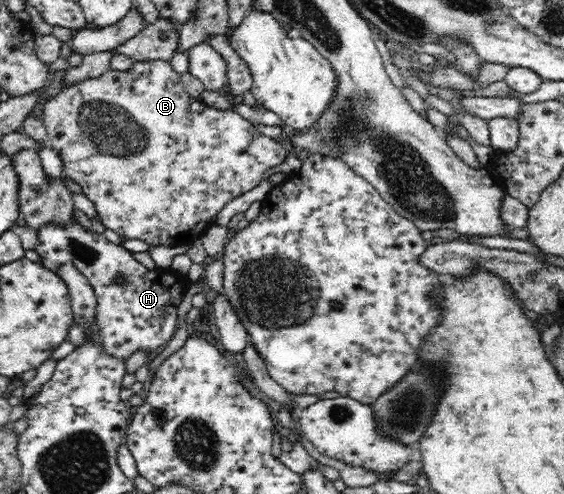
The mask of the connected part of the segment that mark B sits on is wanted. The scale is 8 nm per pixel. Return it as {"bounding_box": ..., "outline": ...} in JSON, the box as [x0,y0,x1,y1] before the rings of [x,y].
{"bounding_box":[37,59,287,245],"outline":[[[161,59],[155,60],[145,60],[145,61],[137,61],[127,70],[127,71],[117,71],[115,69],[111,69],[106,71],[102,77],[95,77],[92,79],[87,79],[86,81],[81,81],[79,84],[75,83],[71,86],[67,86],[65,81],[63,81],[63,86],[59,94],[50,97],[39,109],[37,112],[43,121],[43,125],[46,127],[46,130],[50,136],[50,145],[57,154],[59,154],[59,159],[63,162],[63,175],[68,175],[79,183],[81,186],[81,191],[83,194],[87,196],[87,199],[93,203],[95,206],[95,211],[97,211],[97,219],[101,221],[101,223],[105,226],[105,228],[109,228],[113,230],[118,236],[126,237],[127,239],[140,239],[147,243],[147,245],[191,245],[191,241],[199,240],[201,236],[204,235],[205,231],[212,225],[216,223],[217,215],[223,211],[222,209],[229,203],[232,199],[247,193],[247,191],[251,191],[254,187],[257,187],[259,183],[263,180],[263,175],[266,173],[268,169],[271,167],[275,167],[275,165],[279,165],[285,161],[287,157],[287,153],[281,144],[281,141],[274,140],[273,138],[267,137],[261,134],[253,124],[251,124],[246,119],[243,119],[234,109],[221,111],[215,108],[210,108],[206,104],[204,104],[200,99],[196,100],[194,97],[189,96],[184,89],[181,74],[177,73],[177,71],[173,70],[171,64],[168,61],[163,61]]]}

